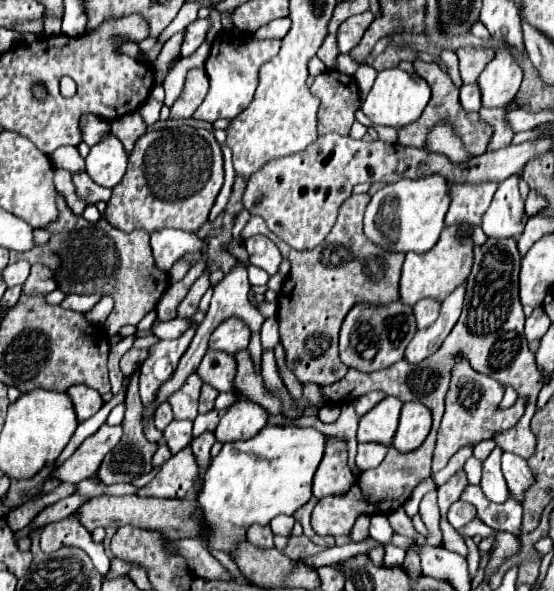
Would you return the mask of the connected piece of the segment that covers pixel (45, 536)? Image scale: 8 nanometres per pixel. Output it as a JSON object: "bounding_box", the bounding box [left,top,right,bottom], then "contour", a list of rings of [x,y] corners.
{"bounding_box":[40,513,110,575],"contour":[[[72,513],[62,521],[54,521],[48,523],[42,529],[40,535],[40,549],[44,553],[52,553],[58,551],[60,547],[80,547],[82,551],[88,553],[88,557],[92,559],[94,567],[104,575],[108,573],[108,565],[110,559],[104,553],[104,543],[96,543],[92,539],[92,533],[80,523],[80,513]]]}

